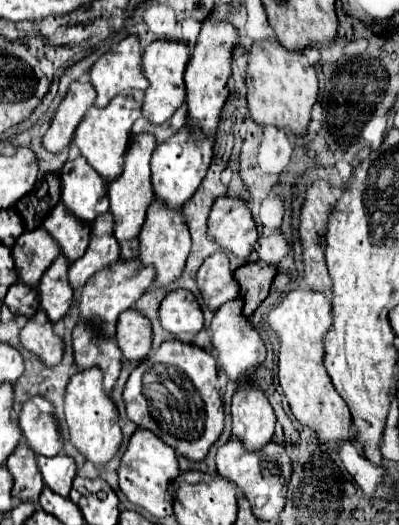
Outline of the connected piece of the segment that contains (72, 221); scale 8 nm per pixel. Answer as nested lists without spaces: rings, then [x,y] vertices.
[[[59,205],[49,211],[49,215],[43,221],[43,229],[59,243],[61,255],[73,263],[85,255],[85,249],[89,245],[89,225],[81,225],[77,217],[71,217],[69,211],[65,211],[65,205]]]

